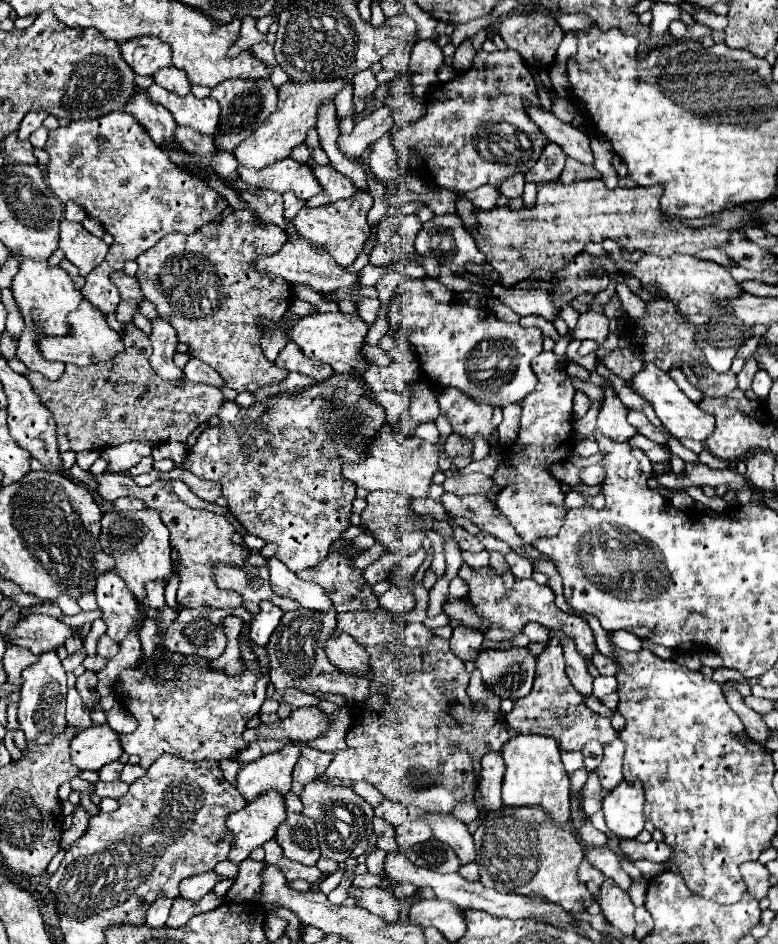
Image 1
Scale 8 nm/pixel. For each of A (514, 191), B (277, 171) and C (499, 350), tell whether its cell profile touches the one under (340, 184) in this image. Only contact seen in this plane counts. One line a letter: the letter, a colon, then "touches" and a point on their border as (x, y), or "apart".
A: apart
B: touches (317, 181)
C: apart

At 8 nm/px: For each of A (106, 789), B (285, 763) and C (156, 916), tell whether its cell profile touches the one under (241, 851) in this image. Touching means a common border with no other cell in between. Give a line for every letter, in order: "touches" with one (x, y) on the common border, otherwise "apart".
A: apart
B: touches (267, 792)
C: apart

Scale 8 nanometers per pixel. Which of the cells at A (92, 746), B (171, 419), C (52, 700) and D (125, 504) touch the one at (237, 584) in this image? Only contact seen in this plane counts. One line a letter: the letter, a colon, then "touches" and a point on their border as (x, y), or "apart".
A: apart
B: apart
C: apart
D: apart

